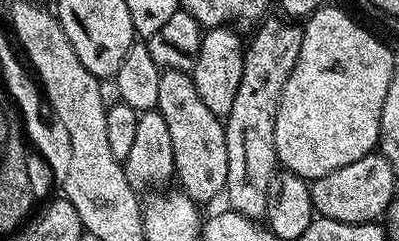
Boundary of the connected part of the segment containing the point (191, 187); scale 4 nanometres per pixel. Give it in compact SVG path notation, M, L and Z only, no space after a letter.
M164 69L160 81L157 110L169 125L173 141L174 166L180 189L192 201L205 204L226 189L228 180L228 147L225 141L226 125L197 93L194 77L183 71Z

